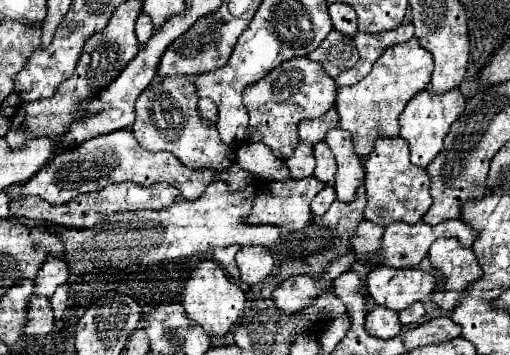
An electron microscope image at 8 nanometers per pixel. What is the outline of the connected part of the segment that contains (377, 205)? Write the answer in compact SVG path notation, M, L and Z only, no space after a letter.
M380 138L374 144L374 152L366 156L366 210L364 218L378 224L388 226L392 222L416 224L428 212L430 200L430 180L426 168L418 168L410 162L408 144L402 138Z

